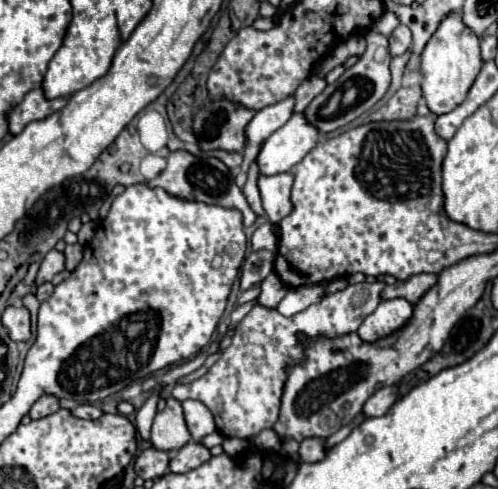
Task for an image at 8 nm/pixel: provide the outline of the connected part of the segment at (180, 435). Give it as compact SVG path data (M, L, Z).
M168 397L166 399L166 409L156 413L150 441L160 451L182 449L186 443L192 441L192 435L186 427L182 403L178 399Z

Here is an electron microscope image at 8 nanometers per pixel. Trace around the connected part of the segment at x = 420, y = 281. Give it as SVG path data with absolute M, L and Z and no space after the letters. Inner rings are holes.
M420 273L420 275L412 275L406 281L396 281L394 285L386 285L380 293L382 299L396 299L402 297L408 303L416 305L422 295L432 289L438 283L438 275L428 275L428 273Z

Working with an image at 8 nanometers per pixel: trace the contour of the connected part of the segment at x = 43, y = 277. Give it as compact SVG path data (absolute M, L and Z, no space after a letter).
M52 249L52 251L44 257L44 261L42 261L42 265L40 265L40 271L38 271L38 275L36 275L36 283L40 285L40 283L46 283L46 281L52 281L56 273L64 271L64 263L66 263L64 253Z

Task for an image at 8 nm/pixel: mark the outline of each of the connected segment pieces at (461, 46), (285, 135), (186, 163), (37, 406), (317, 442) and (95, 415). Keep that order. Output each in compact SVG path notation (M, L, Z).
M462 11L444 17L422 51L422 93L432 113L442 115L460 105L482 69L480 39L462 21Z
M294 113L286 125L274 131L258 153L260 175L276 175L290 171L320 141L322 133L306 119L306 113Z
M174 151L172 155L168 155L168 165L166 169L154 177L152 181L148 181L148 187L160 187L166 193L178 197L178 199L186 199L186 201L202 201L206 205L218 205L218 207L228 207L228 209L238 209L244 217L244 225L252 225L256 219L256 213L250 209L246 197L242 195L242 191L236 187L230 169L220 163L214 157L194 157L188 151Z
M44 397L44 399L38 399L34 405L32 405L32 409L30 409L30 419L42 419L42 417L48 417L48 415L52 415L52 413L56 413L60 409L60 405L58 405L58 399L56 397Z
M304 439L304 443L300 443L300 459L308 461L308 463L314 463L314 461L320 461L326 453L324 449L324 441L322 439Z
M78 405L76 409L72 409L72 413L80 419L100 419L104 415L104 411L96 405Z

